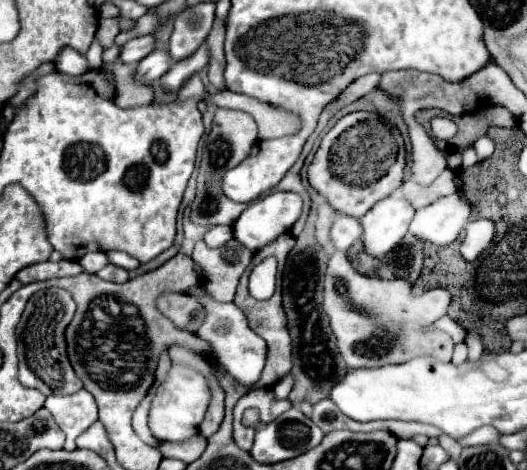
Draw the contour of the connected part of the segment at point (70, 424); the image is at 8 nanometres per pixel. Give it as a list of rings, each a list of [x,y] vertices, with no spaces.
[[[87,390],[69,396],[49,396],[45,408],[53,414],[57,426],[67,434],[65,450],[73,448],[73,440],[97,422],[97,404]]]

